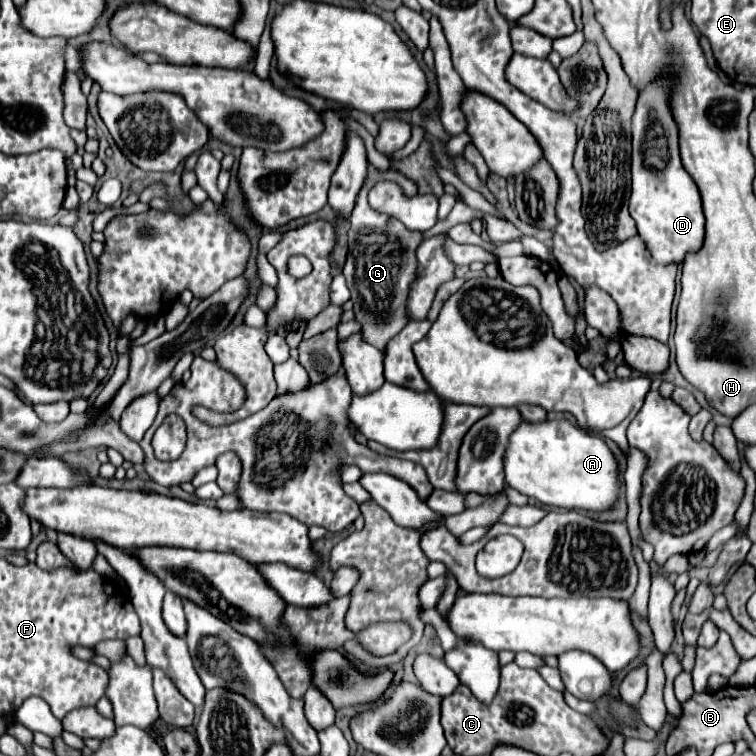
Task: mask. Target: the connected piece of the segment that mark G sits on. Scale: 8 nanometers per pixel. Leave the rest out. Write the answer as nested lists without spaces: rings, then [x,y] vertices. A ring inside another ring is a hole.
[[[369,165],[369,175],[359,191],[355,209],[351,213],[349,255],[343,267],[343,275],[351,291],[351,301],[355,303],[355,319],[363,323],[363,339],[383,351],[387,341],[407,325],[407,311],[403,309],[403,303],[407,299],[409,283],[411,279],[415,279],[415,249],[421,243],[421,233],[409,231],[395,217],[371,217],[375,213],[371,213],[367,193],[377,181],[395,181],[401,191],[407,191],[407,195],[415,195],[413,191],[417,191],[417,185],[403,173],[379,171]]]

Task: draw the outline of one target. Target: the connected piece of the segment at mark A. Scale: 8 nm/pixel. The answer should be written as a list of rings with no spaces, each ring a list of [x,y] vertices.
[[[547,419],[539,425],[521,421],[505,453],[507,485],[537,499],[545,507],[609,511],[621,493],[619,461],[599,435],[589,435],[567,419]]]

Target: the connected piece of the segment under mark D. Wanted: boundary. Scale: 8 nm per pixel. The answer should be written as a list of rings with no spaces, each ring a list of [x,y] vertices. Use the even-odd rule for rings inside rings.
[[[647,87],[647,91],[639,93],[633,115],[631,159],[633,191],[629,213],[635,219],[637,233],[657,265],[681,265],[687,253],[697,253],[703,247],[705,217],[699,191],[679,159],[677,127],[667,111],[667,97],[657,87]]]

